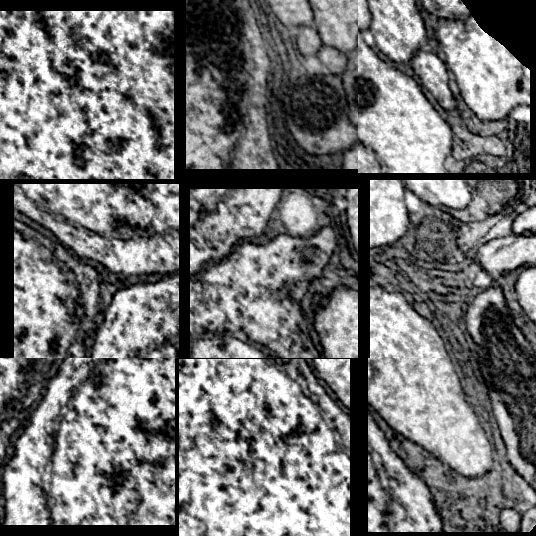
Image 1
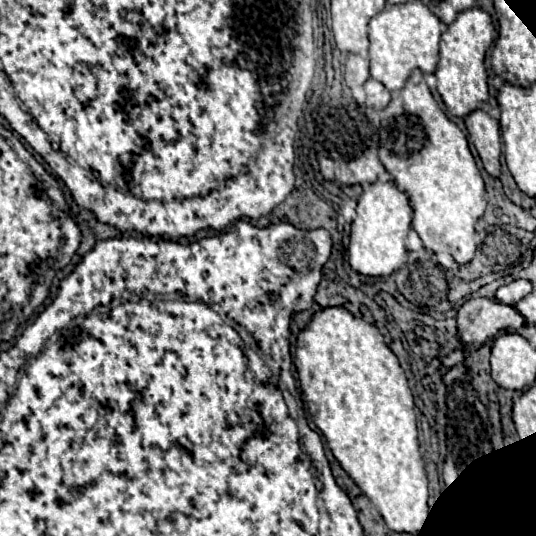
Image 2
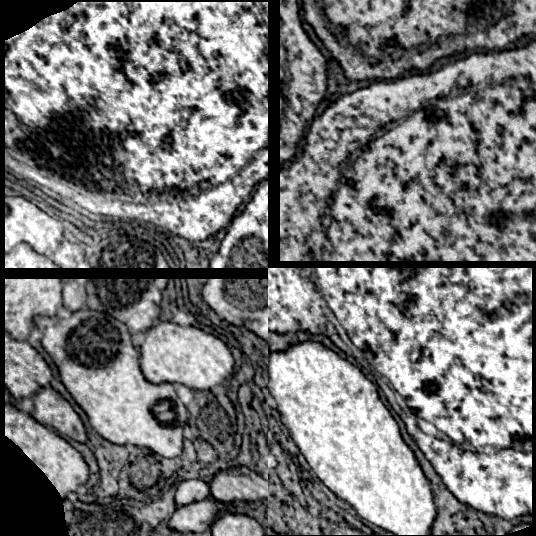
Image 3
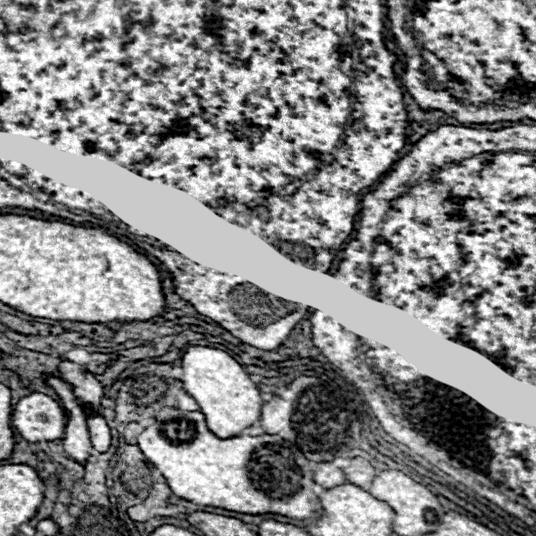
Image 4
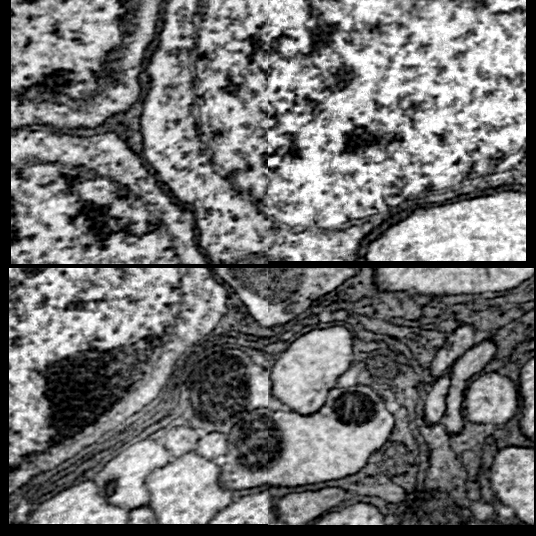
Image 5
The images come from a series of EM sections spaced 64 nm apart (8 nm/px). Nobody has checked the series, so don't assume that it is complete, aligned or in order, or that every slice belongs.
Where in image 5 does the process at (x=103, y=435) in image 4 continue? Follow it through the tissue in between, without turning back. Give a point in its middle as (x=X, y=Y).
(x=435, y=404)

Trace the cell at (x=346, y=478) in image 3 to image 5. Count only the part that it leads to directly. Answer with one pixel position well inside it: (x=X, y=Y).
(x=480, y=248)

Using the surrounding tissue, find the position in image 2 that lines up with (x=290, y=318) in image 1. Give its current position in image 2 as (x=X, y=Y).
(x=268, y=310)

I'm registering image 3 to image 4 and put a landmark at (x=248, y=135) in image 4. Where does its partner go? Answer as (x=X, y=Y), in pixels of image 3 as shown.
(x=386, y=238)

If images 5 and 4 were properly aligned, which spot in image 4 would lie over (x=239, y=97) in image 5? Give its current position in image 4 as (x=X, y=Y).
(x=312, y=89)

